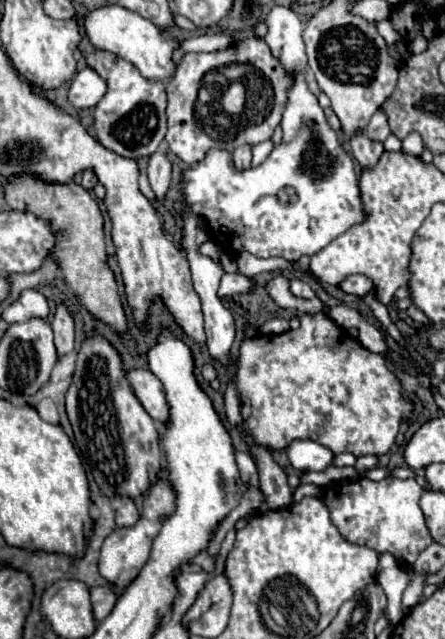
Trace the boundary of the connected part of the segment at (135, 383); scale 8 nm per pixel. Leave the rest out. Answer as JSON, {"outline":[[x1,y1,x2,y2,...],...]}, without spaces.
{"outline":[[142,368,126,370,126,380,144,410,152,416,152,420,164,424,168,420,168,404,164,398,162,382,150,370]]}

